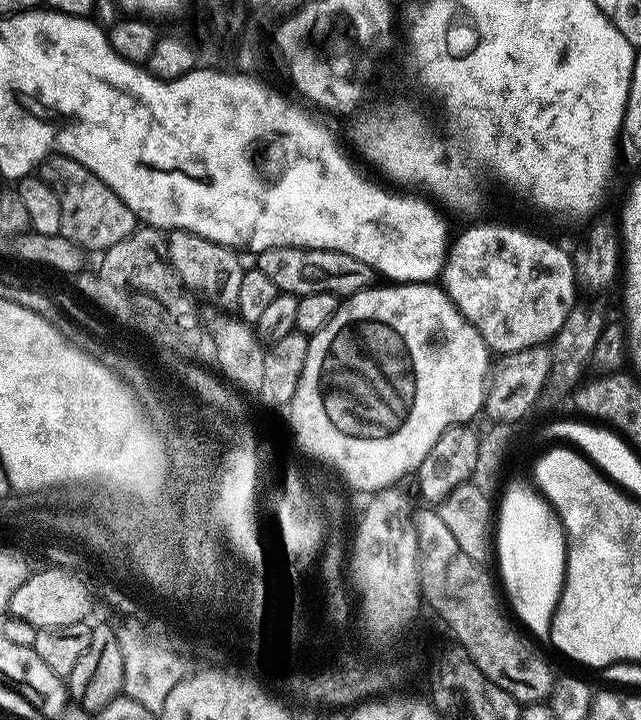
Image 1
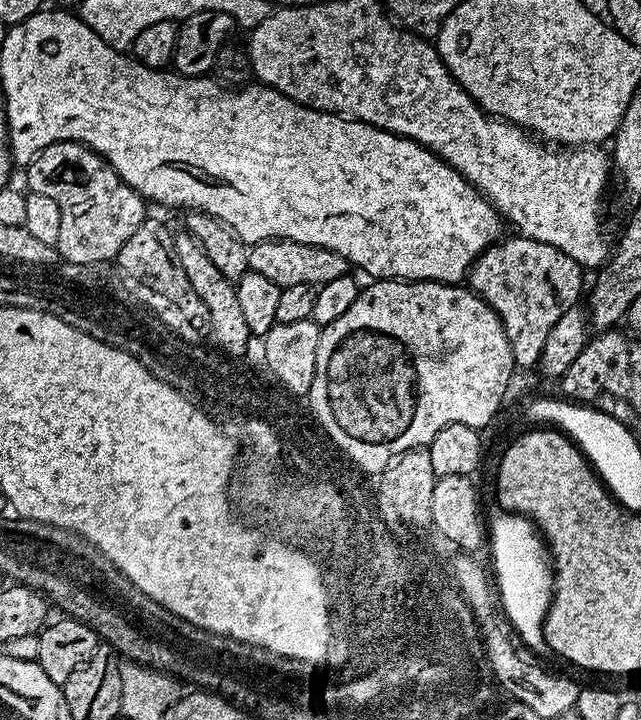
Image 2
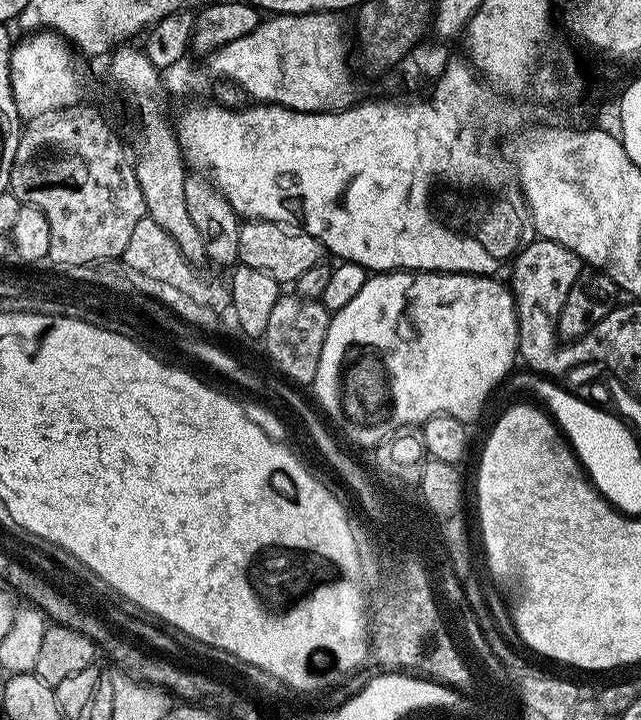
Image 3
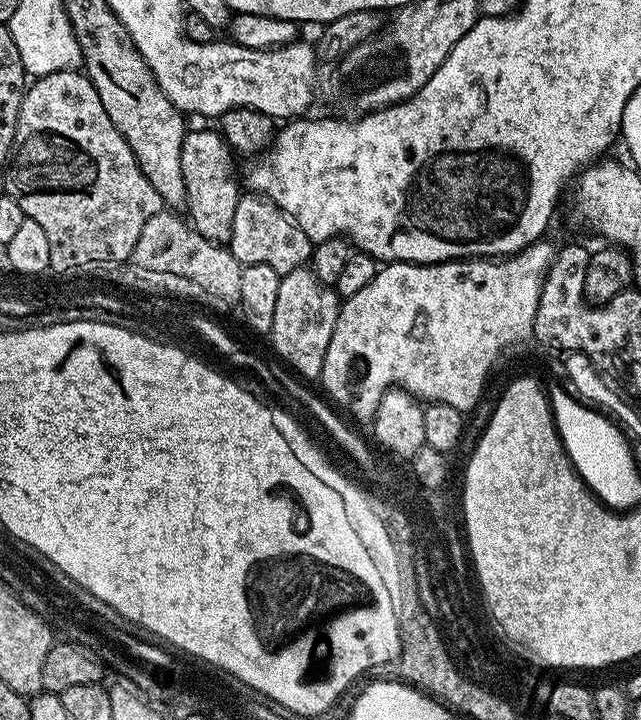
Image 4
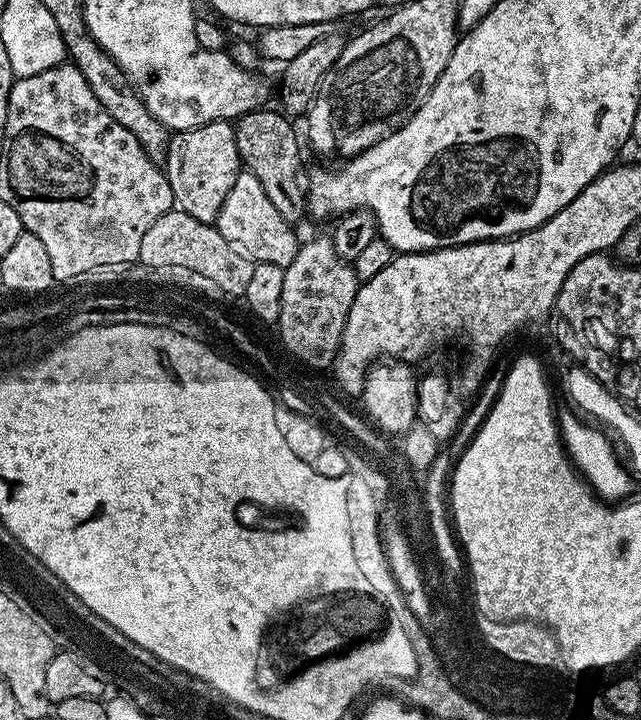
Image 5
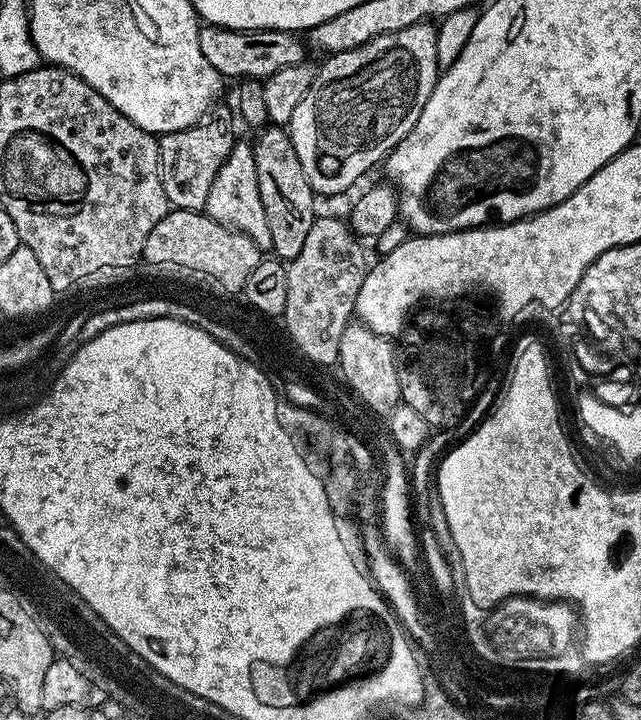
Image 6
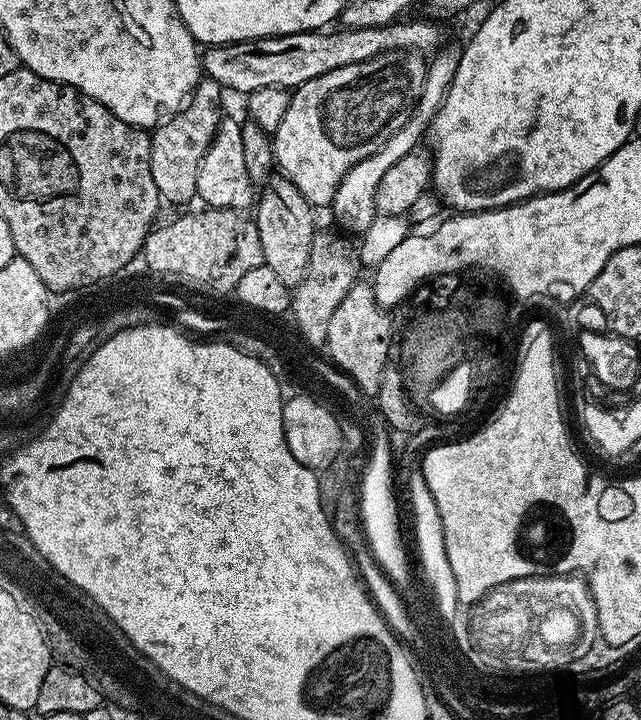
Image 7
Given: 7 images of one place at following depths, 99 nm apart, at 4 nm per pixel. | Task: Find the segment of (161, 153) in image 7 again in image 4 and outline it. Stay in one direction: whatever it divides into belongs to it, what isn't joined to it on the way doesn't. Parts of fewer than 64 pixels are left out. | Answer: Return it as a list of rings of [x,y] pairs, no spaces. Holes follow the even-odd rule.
[[[215,127],[185,131],[182,142],[182,182],[186,182],[186,216],[202,238],[215,244],[231,245],[234,210],[242,195],[236,181],[236,160],[228,143]]]

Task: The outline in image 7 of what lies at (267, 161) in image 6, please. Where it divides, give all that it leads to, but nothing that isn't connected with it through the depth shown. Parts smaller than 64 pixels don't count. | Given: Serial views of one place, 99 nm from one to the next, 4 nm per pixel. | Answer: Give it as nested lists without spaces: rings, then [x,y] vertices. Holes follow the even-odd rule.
[[[283,178],[273,179],[267,192],[264,201],[260,205],[257,203],[256,212],[254,211],[258,238],[262,242],[264,263],[270,266],[270,270],[277,272],[282,282],[295,286],[308,274],[312,239],[318,231],[316,220],[312,217],[314,209],[306,202],[306,198],[302,198],[298,189]]]

